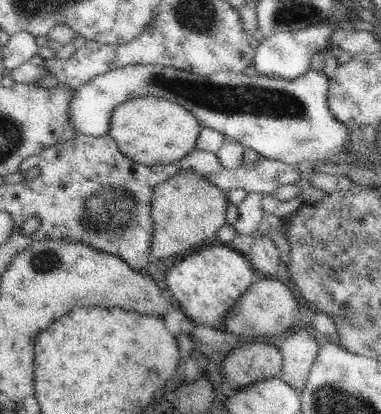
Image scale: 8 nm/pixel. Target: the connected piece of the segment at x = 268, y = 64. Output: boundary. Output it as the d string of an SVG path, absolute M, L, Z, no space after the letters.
M325 21L313 28L305 30L275 32L269 38L260 40L251 67L255 68L255 72L259 75L281 79L294 79L305 74L305 72L309 70L313 57L321 54L325 59L325 66L322 71L327 78L333 78L338 64L337 57L331 54L332 44L330 41L332 40L334 32L340 27L341 26L336 26L335 23L330 25Z

